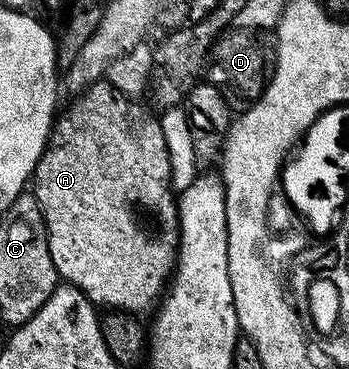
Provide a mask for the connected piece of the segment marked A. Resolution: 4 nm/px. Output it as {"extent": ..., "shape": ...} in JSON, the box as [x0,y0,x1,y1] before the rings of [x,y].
{"extent":[31,81,181,313],"shape":[[[107,81],[92,83],[73,101],[74,103],[66,111],[64,108],[56,116],[53,129],[49,132],[49,143],[45,147],[45,152],[39,157],[31,180],[31,194],[39,201],[39,209],[43,213],[43,221],[47,229],[47,245],[51,249],[51,261],[58,276],[66,284],[84,291],[85,296],[98,308],[140,313],[139,311],[145,311],[149,306],[152,308],[162,298],[175,270],[177,246],[181,243],[181,226],[177,216],[178,196],[169,182],[171,169],[174,166],[171,162],[171,152],[167,149],[167,142],[163,137],[160,118],[148,106],[140,107],[142,105],[140,102],[128,99],[123,93],[119,93],[115,85]]]}

